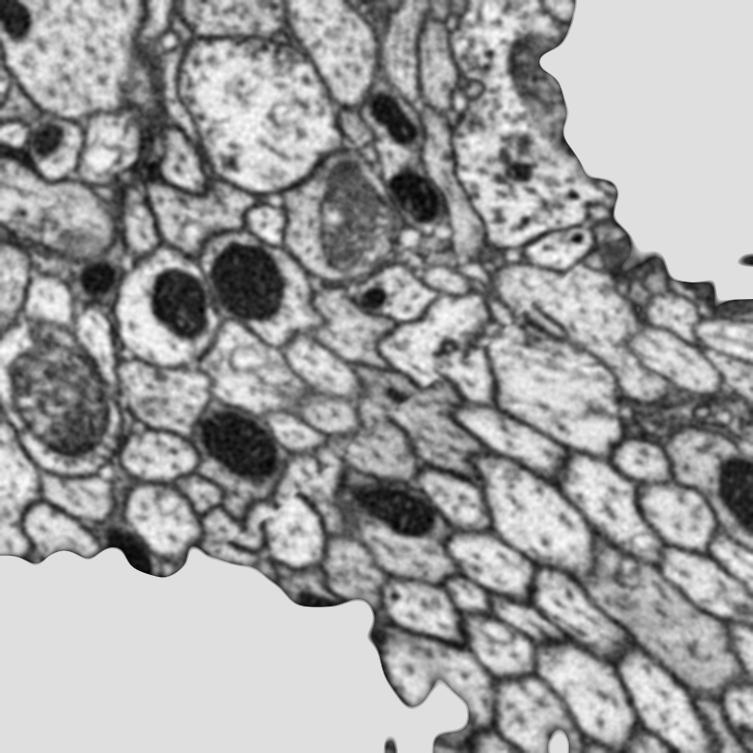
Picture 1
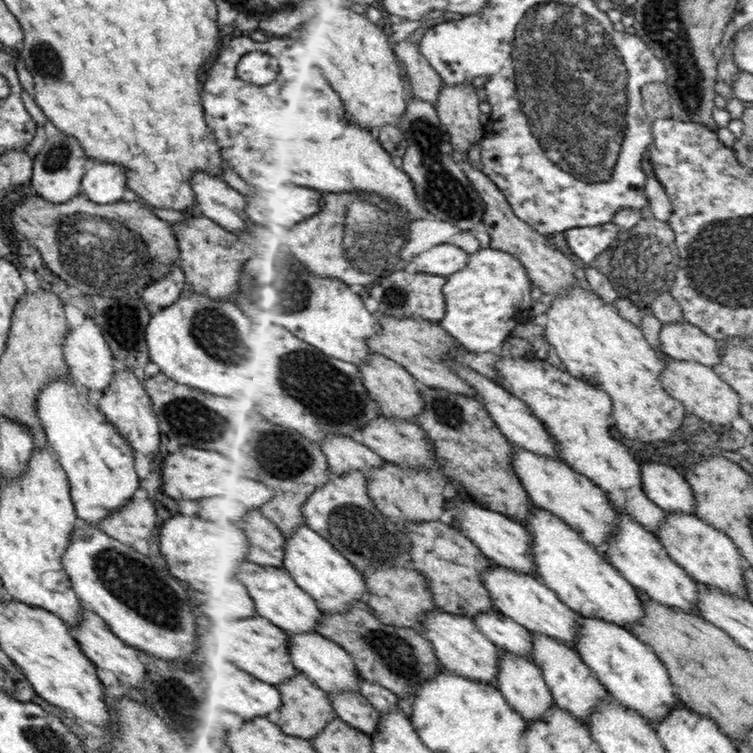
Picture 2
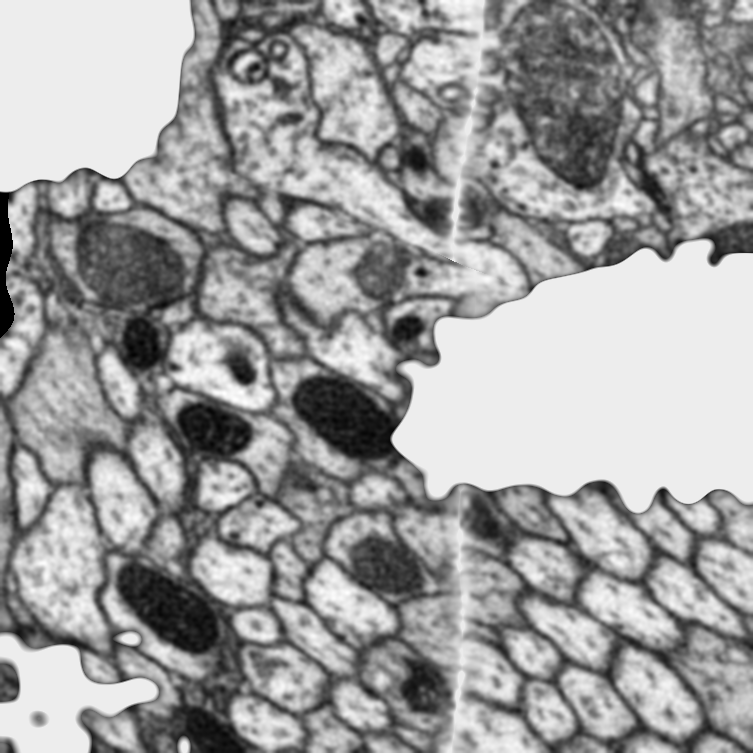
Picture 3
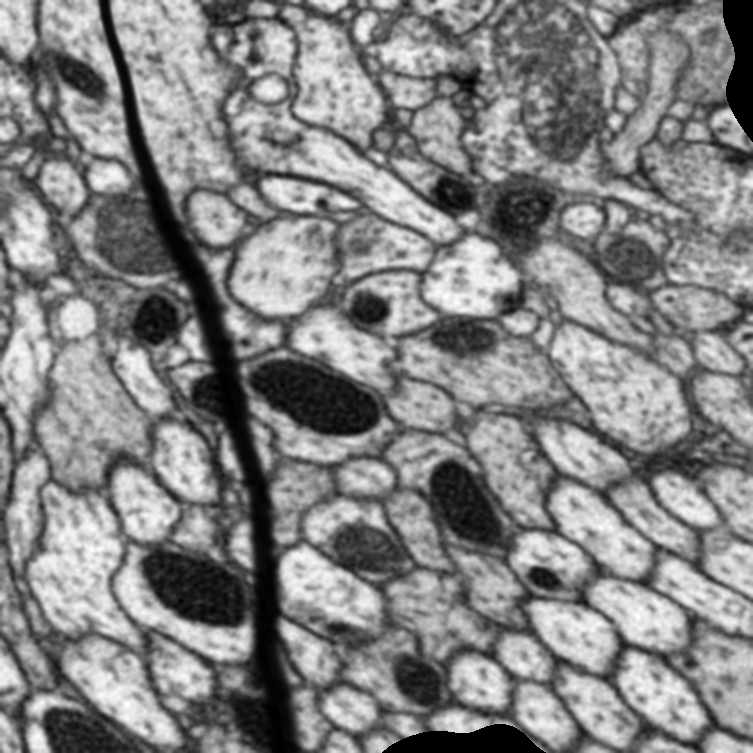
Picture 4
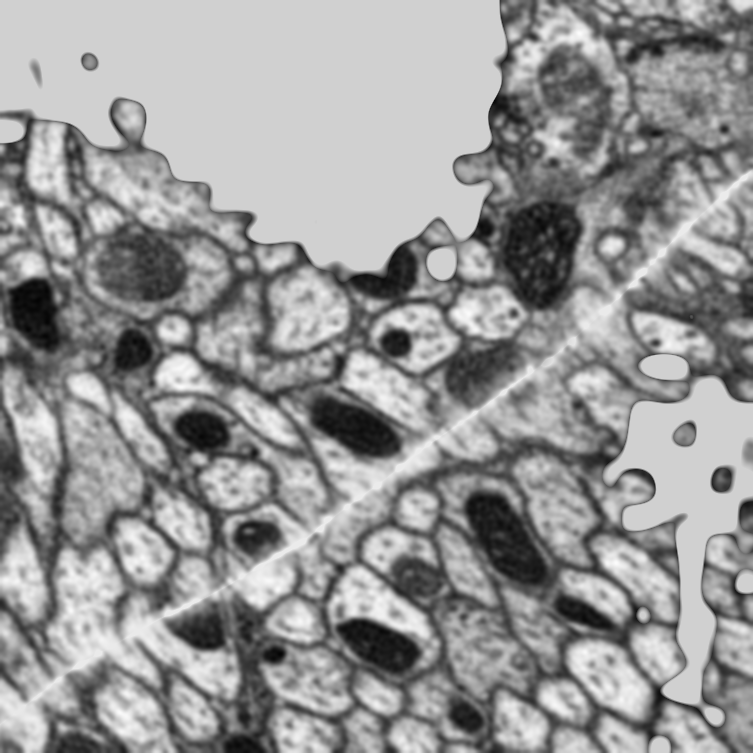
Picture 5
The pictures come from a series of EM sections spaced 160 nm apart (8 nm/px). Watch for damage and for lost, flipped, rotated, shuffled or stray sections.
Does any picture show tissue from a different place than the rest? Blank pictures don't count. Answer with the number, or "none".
none

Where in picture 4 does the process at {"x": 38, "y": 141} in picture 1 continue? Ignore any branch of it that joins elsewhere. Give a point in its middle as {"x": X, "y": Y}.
{"x": 61, "y": 184}

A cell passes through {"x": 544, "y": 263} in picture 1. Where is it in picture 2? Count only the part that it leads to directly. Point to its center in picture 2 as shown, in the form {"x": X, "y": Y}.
{"x": 587, "y": 244}

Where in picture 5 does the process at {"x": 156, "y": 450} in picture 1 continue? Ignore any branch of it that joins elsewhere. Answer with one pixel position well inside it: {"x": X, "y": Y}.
{"x": 231, "y": 484}

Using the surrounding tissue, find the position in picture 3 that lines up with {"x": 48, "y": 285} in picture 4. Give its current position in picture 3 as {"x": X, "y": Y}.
{"x": 48, "y": 314}

